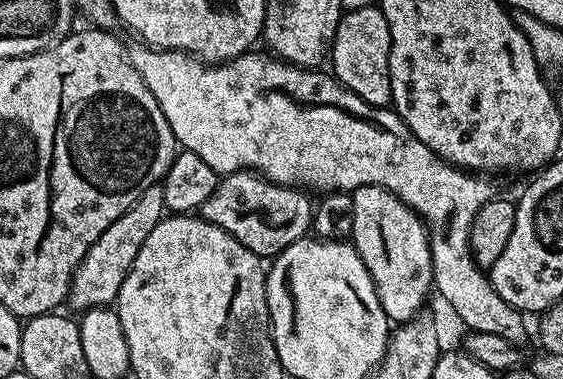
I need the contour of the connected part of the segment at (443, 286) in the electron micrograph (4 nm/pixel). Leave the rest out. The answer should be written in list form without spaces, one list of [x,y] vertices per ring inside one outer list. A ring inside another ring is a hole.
[[[144,44],[136,45],[128,47],[128,60],[135,68],[135,72],[139,72],[143,84],[147,84],[151,96],[155,96],[163,116],[167,116],[167,124],[171,128],[171,132],[177,137],[178,143],[184,149],[195,152],[195,156],[199,156],[199,160],[207,160],[207,164],[211,164],[211,168],[219,176],[238,172],[256,172],[260,177],[267,178],[270,182],[275,182],[279,186],[304,188],[309,192],[314,192],[313,190],[321,190],[320,192],[352,192],[358,190],[360,186],[382,186],[384,190],[390,190],[399,201],[413,209],[418,218],[425,223],[425,232],[429,235],[431,264],[433,265],[433,286],[436,293],[437,290],[441,293],[442,300],[461,317],[461,322],[465,325],[465,328],[481,332],[492,332],[494,336],[503,336],[503,340],[507,340],[512,346],[524,347],[526,315],[522,311],[516,310],[511,304],[507,304],[507,300],[503,300],[503,296],[499,296],[499,292],[495,292],[495,288],[489,282],[488,273],[478,266],[469,247],[469,233],[471,232],[471,224],[475,220],[475,212],[479,212],[479,208],[483,204],[487,204],[495,194],[492,184],[485,179],[488,177],[474,176],[472,173],[466,172],[462,167],[445,161],[434,150],[427,148],[427,144],[423,144],[423,140],[419,140],[412,134],[404,120],[397,115],[396,110],[367,104],[367,100],[355,96],[355,92],[351,92],[347,87],[341,85],[333,77],[332,73],[325,71],[324,74],[321,68],[295,66],[292,62],[286,62],[269,52],[264,52],[265,54],[246,52],[238,55],[237,58],[210,64],[208,61],[192,54],[186,54],[184,50],[158,50]]]

